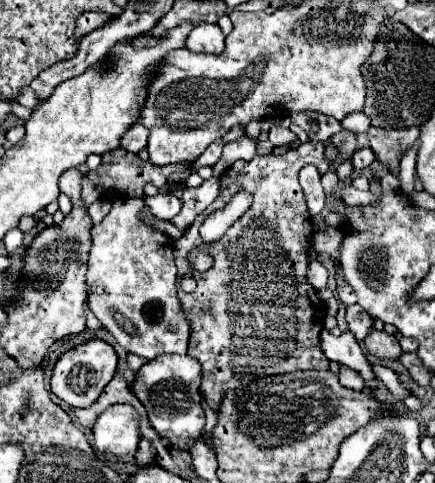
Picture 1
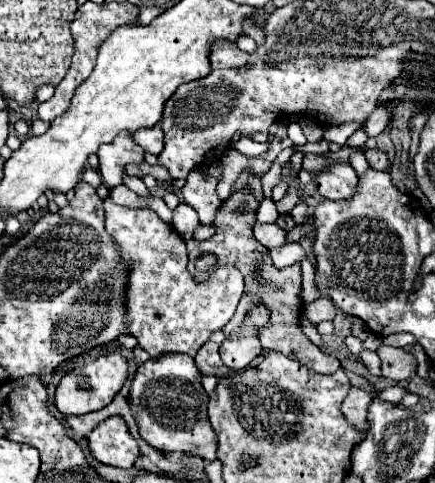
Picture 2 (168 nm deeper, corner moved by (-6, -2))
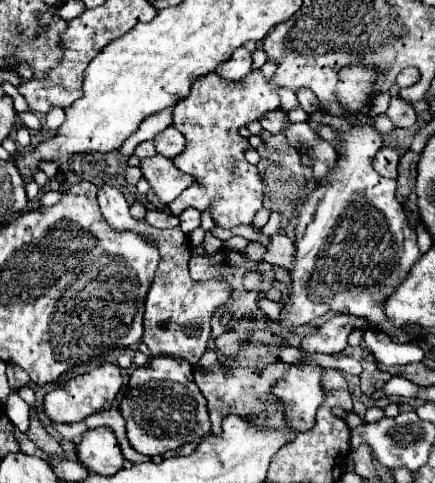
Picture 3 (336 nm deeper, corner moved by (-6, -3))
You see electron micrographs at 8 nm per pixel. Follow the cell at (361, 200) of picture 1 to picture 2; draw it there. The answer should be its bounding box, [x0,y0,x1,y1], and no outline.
[314,163,358,199]

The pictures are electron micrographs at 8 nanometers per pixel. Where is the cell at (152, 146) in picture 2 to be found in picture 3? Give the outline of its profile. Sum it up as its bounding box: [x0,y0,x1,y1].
[154,126,186,158]

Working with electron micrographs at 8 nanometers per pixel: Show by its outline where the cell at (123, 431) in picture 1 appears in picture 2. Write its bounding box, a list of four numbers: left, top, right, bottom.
[88,415,140,467]

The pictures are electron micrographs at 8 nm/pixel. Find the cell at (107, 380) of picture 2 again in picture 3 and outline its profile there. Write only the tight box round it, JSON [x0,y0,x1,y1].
[44,364,122,424]

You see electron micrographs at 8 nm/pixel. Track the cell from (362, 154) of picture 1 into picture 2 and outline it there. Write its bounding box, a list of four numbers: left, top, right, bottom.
[364,149,388,171]

